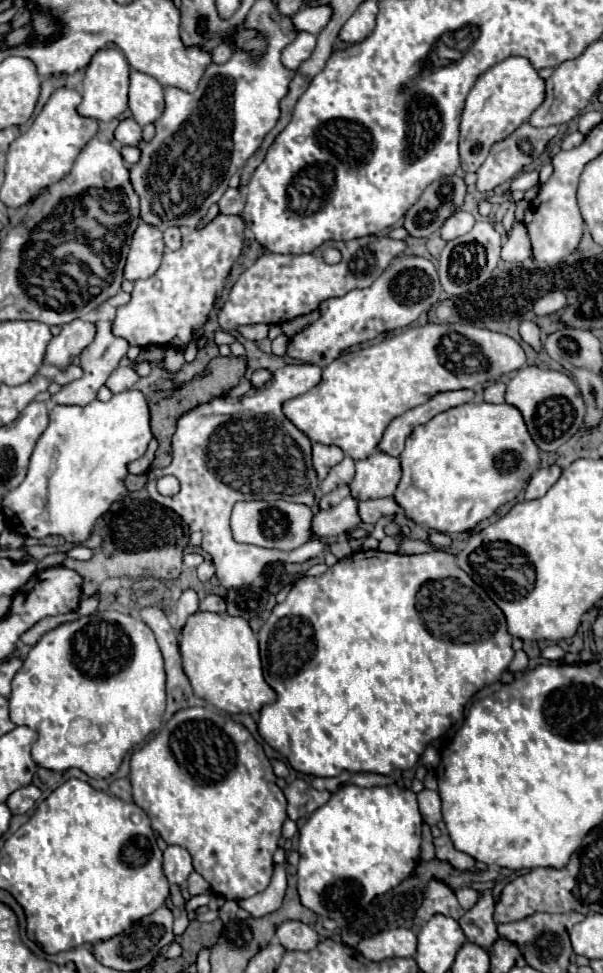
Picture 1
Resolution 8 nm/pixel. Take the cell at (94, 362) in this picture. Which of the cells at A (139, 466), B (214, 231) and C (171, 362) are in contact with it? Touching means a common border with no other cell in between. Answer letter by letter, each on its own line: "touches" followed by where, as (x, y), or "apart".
A: apart
B: touches (117, 335)
C: apart

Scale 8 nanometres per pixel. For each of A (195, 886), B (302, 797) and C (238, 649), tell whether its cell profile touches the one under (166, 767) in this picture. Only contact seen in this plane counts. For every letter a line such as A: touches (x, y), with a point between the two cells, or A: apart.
A: touches (204, 879)
B: touches (286, 802)
C: touches (218, 711)

